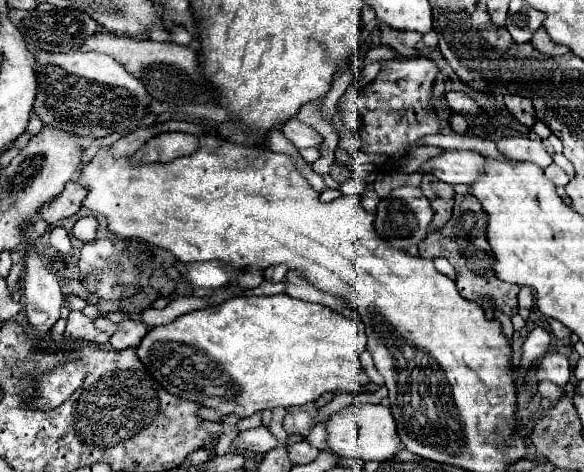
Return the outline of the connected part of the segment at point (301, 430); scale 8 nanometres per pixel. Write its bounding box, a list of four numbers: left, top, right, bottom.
[283,403,317,437]

